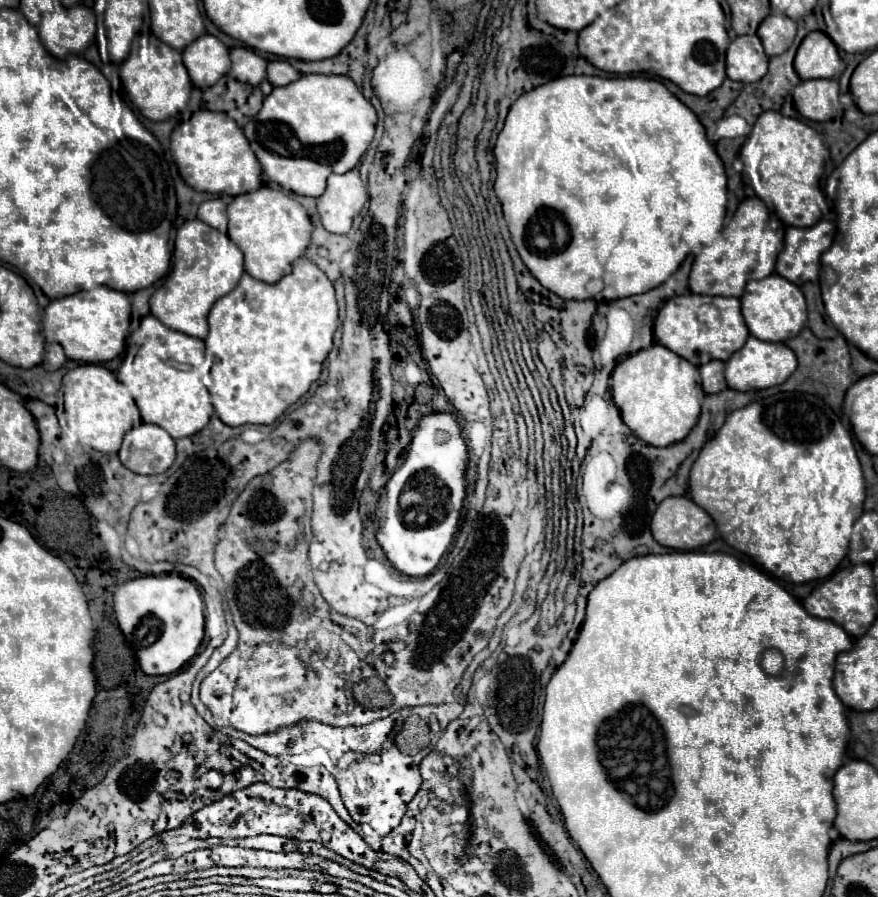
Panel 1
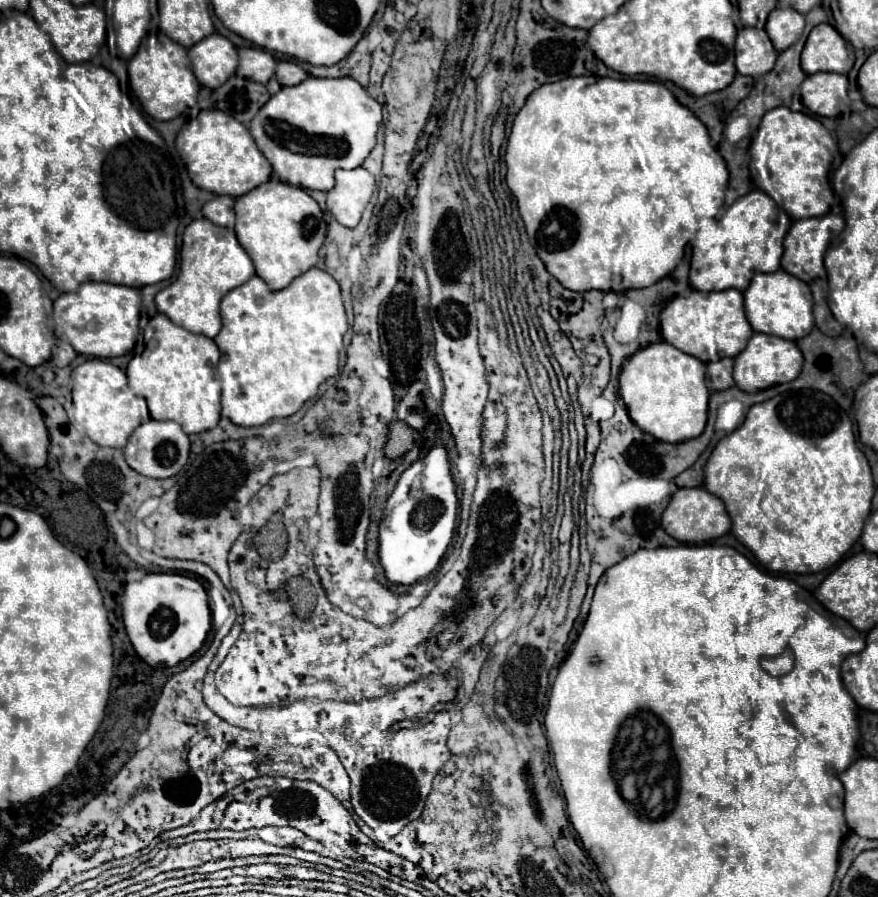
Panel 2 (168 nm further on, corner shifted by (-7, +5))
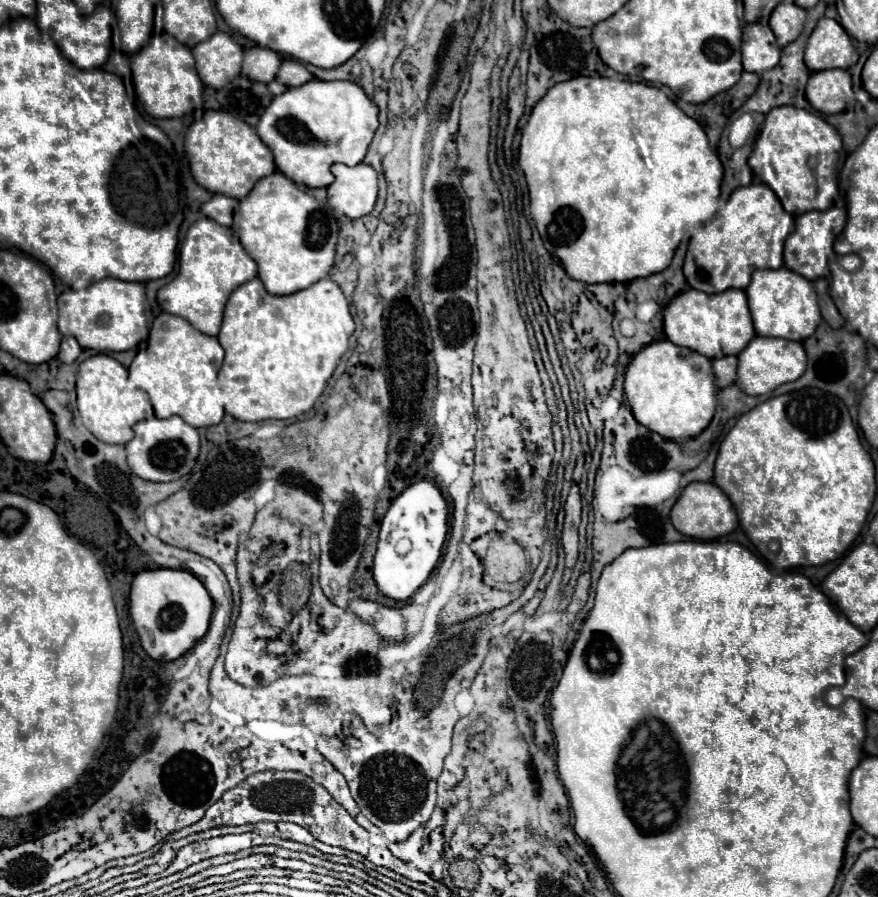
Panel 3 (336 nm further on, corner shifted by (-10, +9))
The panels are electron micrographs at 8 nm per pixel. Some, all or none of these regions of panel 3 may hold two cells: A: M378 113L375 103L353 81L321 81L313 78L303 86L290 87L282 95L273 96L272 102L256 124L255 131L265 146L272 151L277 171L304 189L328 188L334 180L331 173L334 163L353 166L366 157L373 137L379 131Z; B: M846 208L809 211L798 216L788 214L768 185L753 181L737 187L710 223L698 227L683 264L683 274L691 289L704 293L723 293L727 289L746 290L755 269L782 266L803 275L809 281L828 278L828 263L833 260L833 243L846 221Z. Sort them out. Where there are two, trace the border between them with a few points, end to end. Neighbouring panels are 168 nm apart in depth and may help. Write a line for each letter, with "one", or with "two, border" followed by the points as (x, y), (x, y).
A: one
B: two, border (795, 216), (793, 227), (783, 242), (783, 265)

